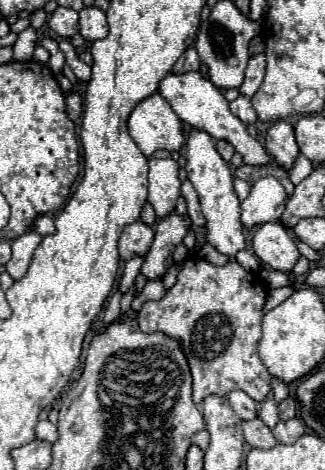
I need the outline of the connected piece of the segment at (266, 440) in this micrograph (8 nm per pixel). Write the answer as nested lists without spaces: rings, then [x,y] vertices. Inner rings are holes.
[[[258,417],[252,421],[242,421],[242,431],[244,431],[244,439],[250,447],[272,449],[276,445],[272,431]]]

